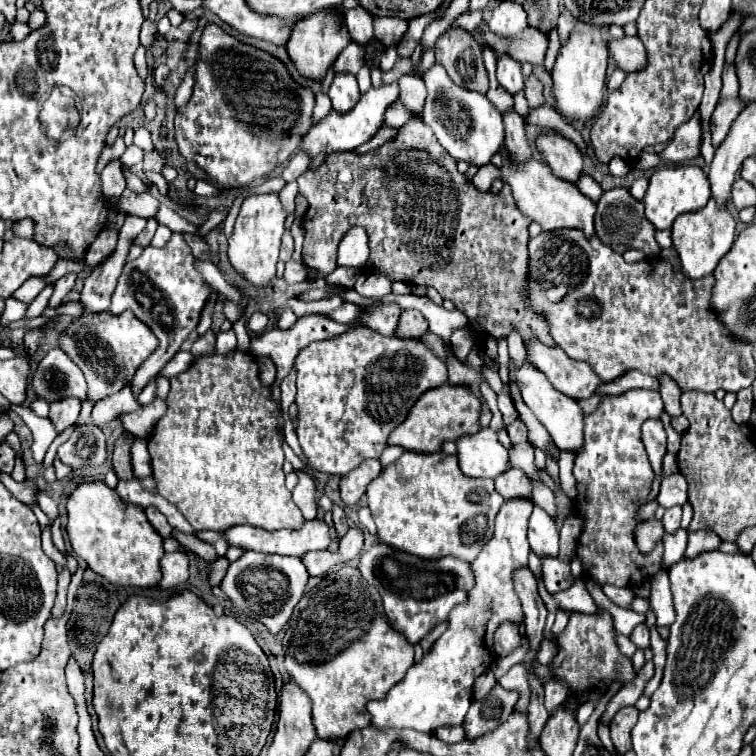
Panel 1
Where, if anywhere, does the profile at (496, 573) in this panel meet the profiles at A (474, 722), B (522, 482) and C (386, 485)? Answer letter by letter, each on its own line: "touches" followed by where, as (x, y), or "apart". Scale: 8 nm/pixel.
A: touches (467, 711)
B: touches (518, 496)
C: touches (492, 534)

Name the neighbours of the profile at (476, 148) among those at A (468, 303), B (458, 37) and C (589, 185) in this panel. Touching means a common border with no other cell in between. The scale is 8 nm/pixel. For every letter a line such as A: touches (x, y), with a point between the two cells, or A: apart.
A: touches (437, 139)
B: touches (457, 82)
C: apart

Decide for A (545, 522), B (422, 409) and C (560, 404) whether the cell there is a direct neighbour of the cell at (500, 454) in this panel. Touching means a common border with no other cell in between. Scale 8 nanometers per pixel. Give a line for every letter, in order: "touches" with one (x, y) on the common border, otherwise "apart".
A: apart
B: touches (466, 433)
C: apart

